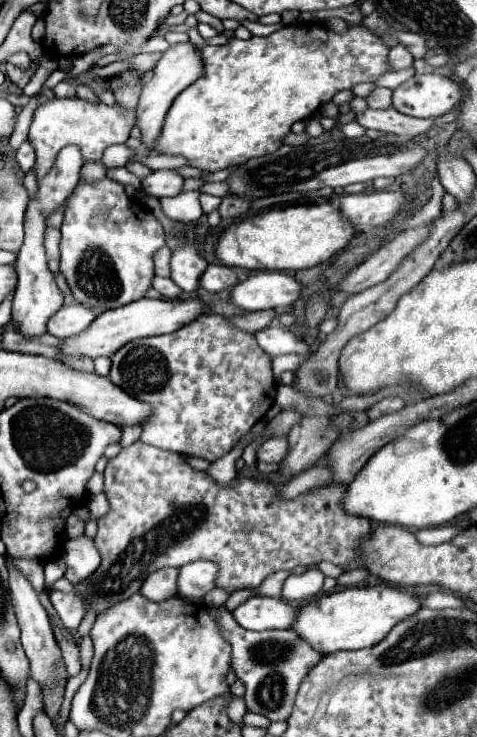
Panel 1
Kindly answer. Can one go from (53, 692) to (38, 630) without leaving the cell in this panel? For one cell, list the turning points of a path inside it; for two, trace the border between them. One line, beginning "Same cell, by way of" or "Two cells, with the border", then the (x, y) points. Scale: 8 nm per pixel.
Same cell, by way of (50, 646)

